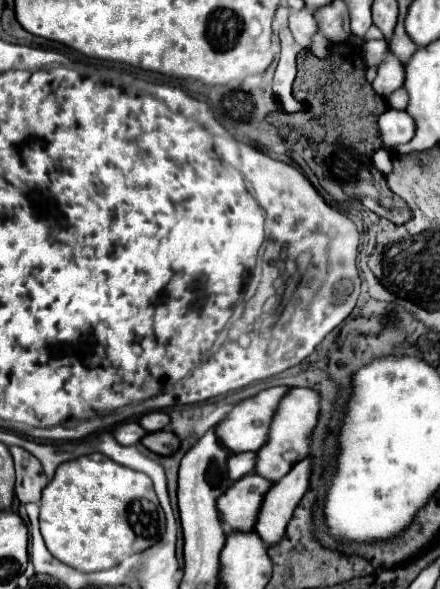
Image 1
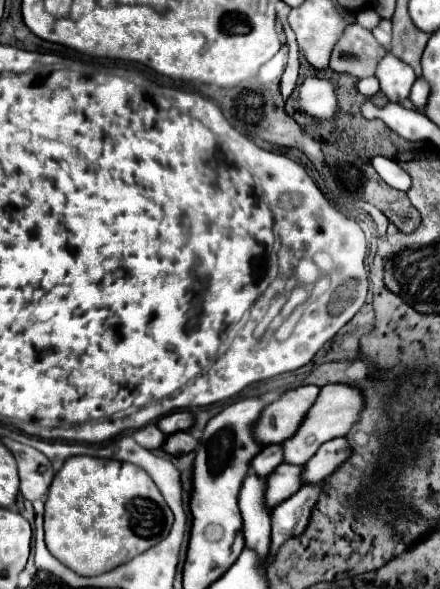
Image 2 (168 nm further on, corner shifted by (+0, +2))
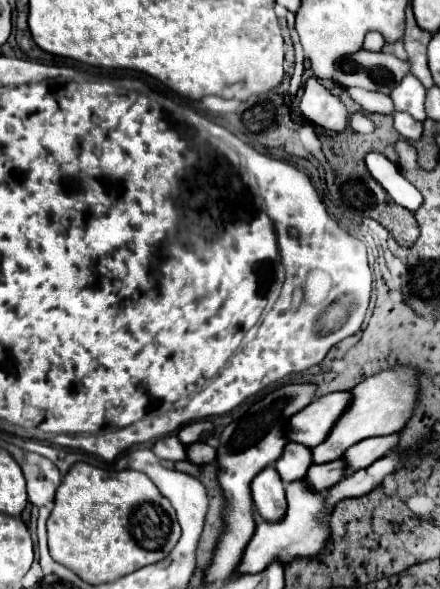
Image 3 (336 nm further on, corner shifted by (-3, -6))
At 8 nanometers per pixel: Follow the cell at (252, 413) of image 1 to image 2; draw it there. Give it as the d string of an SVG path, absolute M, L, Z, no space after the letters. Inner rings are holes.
M299 386L299 388L287 390L275 402L267 404L263 408L263 414L259 416L259 422L253 424L255 440L267 446L267 444L279 444L285 438L289 438L295 432L295 426L299 426L299 418L303 418L303 414L311 408L311 402L315 402L315 394L319 394L319 386Z

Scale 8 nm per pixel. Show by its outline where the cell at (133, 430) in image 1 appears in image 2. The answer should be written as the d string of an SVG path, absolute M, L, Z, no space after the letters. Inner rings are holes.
M147 424L139 430L135 430L131 436L135 438L135 442L139 442L139 446L143 446L147 450L161 448L161 442L165 442L165 438L167 438L155 424Z

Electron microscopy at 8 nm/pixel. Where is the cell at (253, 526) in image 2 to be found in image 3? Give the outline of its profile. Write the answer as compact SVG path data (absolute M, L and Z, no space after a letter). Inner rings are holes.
M266 466L252 480L252 500L262 520L282 520L282 514L286 512L284 482L274 466Z

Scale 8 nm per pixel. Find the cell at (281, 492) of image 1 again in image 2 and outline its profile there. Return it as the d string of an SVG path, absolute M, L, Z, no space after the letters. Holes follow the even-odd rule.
M335 438L325 444L303 464L301 482L303 484L315 484L323 482L341 462L345 462L349 456L349 446L345 438Z

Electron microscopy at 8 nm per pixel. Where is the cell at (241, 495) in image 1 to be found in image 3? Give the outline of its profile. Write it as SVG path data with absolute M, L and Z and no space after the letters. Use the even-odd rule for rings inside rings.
M340 458L334 462L322 464L322 466L318 466L318 464L310 466L310 470L306 474L306 482L310 482L310 486L314 486L318 492L326 492L332 486L336 486L346 474L348 474L346 462Z

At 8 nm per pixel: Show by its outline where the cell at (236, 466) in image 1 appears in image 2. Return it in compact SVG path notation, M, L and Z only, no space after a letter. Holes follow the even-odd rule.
M279 444L263 446L261 452L249 462L249 468L259 478L265 478L267 474L271 474L271 470L275 470L275 466L281 464L279 458L283 458L283 454L279 454Z

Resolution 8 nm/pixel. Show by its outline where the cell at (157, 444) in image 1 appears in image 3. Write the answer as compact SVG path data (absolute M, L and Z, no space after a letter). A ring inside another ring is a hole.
M196 442L188 446L188 460L194 464L212 464L216 460L216 448L204 442Z

